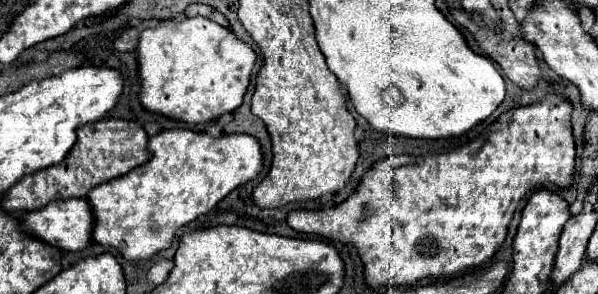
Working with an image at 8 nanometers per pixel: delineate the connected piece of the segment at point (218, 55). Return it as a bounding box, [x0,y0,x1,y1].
[137,17,257,123]

